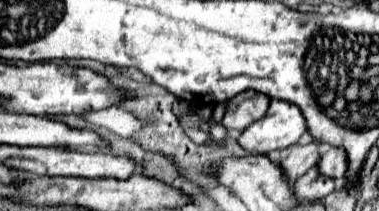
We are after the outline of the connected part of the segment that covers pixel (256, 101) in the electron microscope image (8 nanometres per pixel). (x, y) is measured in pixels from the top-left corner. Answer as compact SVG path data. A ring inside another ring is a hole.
M254 91L240 93L230 99L222 125L228 131L242 133L242 131L246 131L248 125L260 121L266 115L268 105L270 105L270 99L262 93L254 93Z

